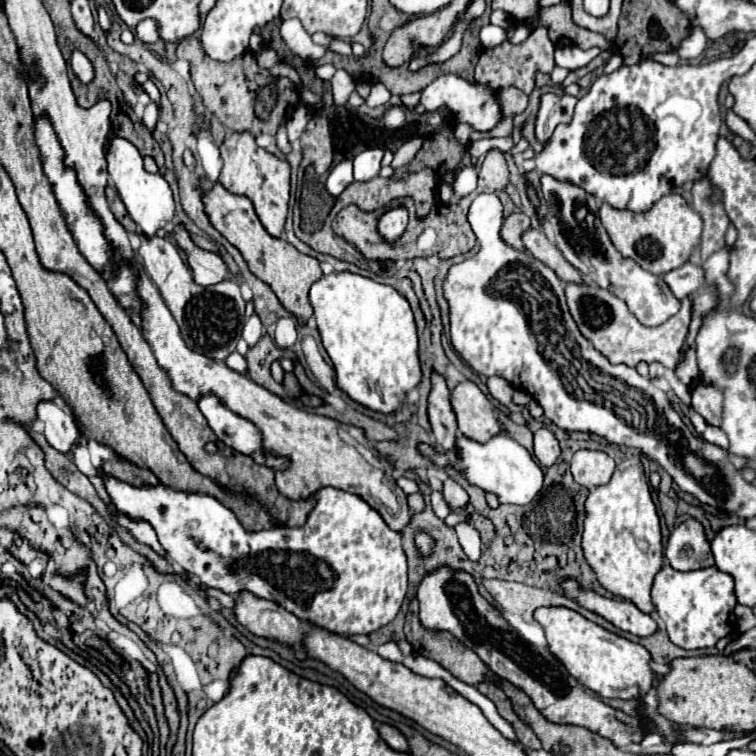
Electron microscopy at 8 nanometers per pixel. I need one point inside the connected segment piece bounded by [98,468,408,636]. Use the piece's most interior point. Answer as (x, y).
(344, 570)

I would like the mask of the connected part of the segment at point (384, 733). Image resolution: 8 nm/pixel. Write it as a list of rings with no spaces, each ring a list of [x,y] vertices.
[[[380,724],[378,732],[380,732],[380,736],[386,740],[386,744],[388,744],[390,748],[400,750],[400,752],[408,750],[408,740],[406,740],[406,736],[404,736],[398,728],[394,728],[394,726],[390,726],[390,724]]]

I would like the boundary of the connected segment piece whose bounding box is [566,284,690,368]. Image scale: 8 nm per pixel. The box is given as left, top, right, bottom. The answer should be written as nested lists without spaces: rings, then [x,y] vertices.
[[[566,284],[566,300],[570,314],[574,316],[580,332],[598,348],[612,364],[628,364],[636,366],[640,360],[644,362],[662,362],[666,368],[674,368],[682,354],[682,346],[688,336],[690,326],[690,308],[682,306],[676,316],[666,320],[666,324],[658,328],[646,328],[638,322],[638,318],[628,310],[626,302],[614,296],[608,290],[588,286],[588,284]]]

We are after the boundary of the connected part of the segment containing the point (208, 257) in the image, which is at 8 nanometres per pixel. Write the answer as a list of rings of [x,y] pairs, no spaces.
[[[184,224],[174,226],[172,238],[176,240],[178,248],[186,254],[186,260],[188,260],[188,266],[190,266],[190,272],[192,272],[192,278],[196,284],[210,286],[210,284],[218,284],[218,282],[228,280],[230,268],[222,260],[222,256],[196,246],[192,242],[188,230],[184,228]]]

